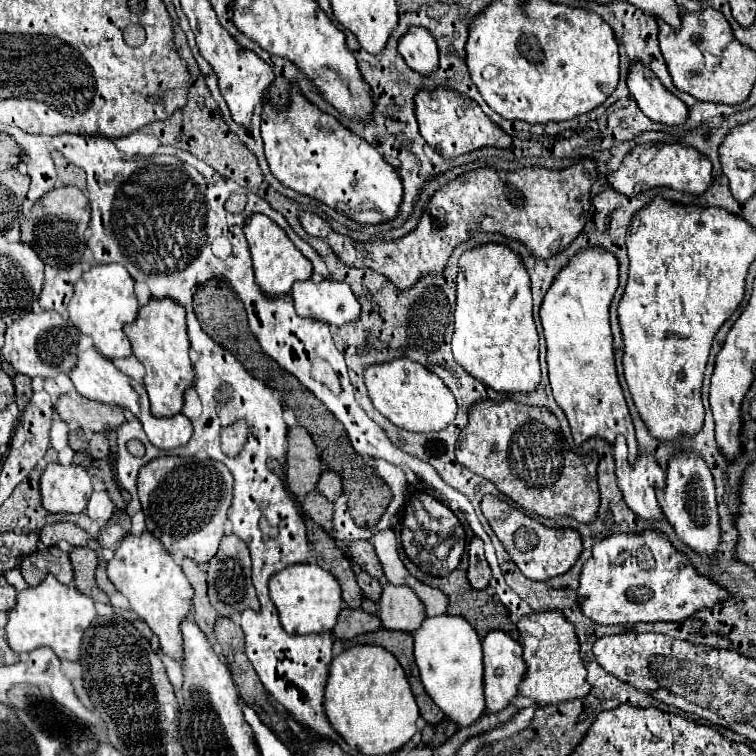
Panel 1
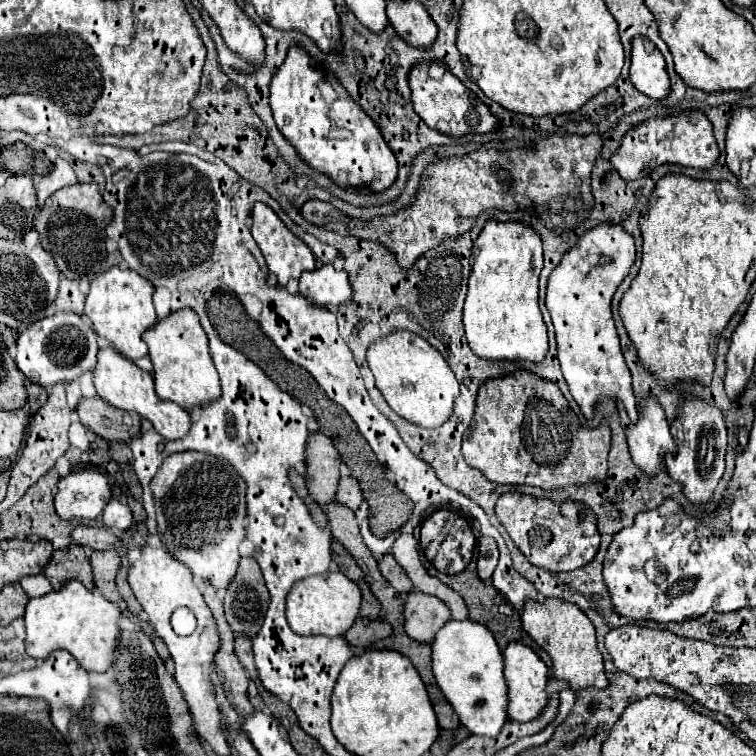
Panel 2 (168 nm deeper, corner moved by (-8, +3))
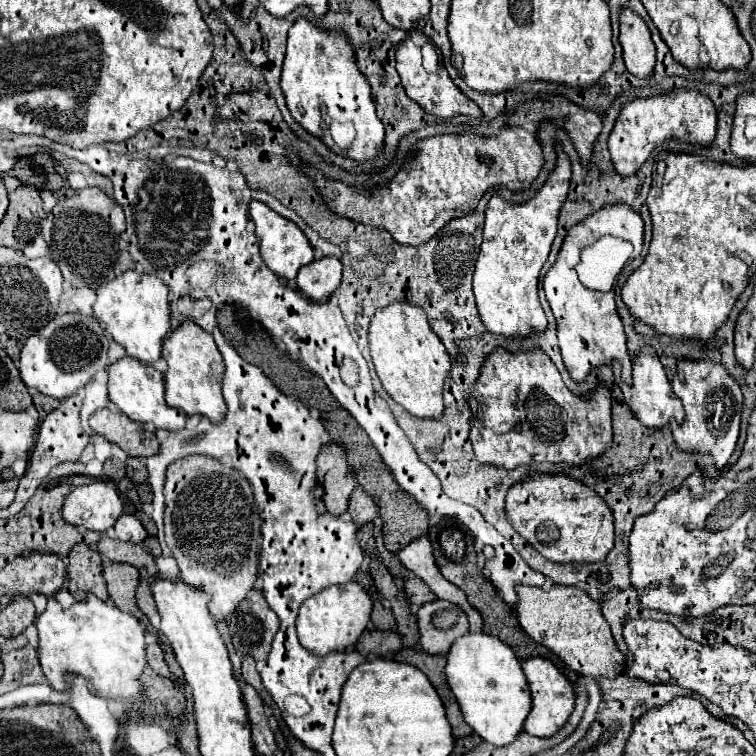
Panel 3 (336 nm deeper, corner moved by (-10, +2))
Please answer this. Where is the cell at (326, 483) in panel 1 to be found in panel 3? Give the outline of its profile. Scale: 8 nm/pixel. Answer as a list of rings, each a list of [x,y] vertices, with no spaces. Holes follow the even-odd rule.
[[[356,487],[348,501],[348,513],[352,515],[354,523],[366,523],[366,521],[374,521],[378,509],[366,491],[362,487]]]

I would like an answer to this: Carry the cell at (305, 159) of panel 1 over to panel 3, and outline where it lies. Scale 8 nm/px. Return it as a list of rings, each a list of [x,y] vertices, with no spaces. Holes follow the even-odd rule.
[[[298,19],[288,31],[288,51],[282,65],[280,87],[294,121],[300,123],[310,135],[318,137],[336,155],[362,163],[384,151],[384,125],[376,117],[376,103],[372,101],[370,85],[356,69],[356,63],[352,61],[352,45],[348,45],[344,37],[336,37],[336,33],[326,33],[322,27],[316,27],[306,19]]]

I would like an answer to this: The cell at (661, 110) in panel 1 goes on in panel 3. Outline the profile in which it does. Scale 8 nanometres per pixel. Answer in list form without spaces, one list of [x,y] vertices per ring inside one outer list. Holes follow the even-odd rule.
[[[624,11],[620,21],[620,45],[624,49],[624,63],[628,73],[638,79],[650,79],[656,67],[656,45],[650,37],[642,17],[632,11]]]

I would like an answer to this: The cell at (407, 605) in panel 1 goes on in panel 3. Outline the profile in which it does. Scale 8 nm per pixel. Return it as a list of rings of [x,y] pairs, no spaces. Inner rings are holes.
[[[436,599],[432,603],[426,603],[420,607],[418,611],[418,631],[420,631],[420,647],[426,653],[448,653],[448,645],[452,645],[452,641],[456,641],[456,637],[464,635],[468,631],[468,621],[464,611],[460,611],[456,605]],[[442,609],[452,609],[458,615],[456,625],[452,625],[450,629],[438,629],[432,625],[432,617],[436,611]]]

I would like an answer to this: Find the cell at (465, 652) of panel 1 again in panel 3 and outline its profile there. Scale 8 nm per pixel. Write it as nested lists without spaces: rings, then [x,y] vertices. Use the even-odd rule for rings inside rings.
[[[466,633],[452,643],[446,659],[444,673],[462,709],[464,721],[484,741],[492,745],[508,745],[522,731],[524,717],[530,709],[528,685],[512,649],[494,635]]]

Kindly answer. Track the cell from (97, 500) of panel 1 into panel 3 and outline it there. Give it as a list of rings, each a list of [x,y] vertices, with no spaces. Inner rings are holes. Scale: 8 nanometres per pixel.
[[[122,513],[114,525],[116,537],[120,541],[132,541],[132,543],[142,543],[146,539],[146,531],[140,525],[140,521],[134,515],[126,515]]]

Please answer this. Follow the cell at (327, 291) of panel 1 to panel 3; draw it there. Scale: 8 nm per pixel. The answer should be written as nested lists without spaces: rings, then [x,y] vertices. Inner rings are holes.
[[[322,257],[318,261],[312,261],[310,265],[304,265],[296,277],[298,289],[314,301],[322,301],[334,293],[340,287],[340,281],[342,263],[338,257]]]

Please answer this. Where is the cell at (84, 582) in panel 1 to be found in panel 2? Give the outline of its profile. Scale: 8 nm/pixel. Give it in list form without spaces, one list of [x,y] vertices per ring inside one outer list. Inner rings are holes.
[[[106,550],[106,552],[92,552],[90,564],[94,568],[94,582],[98,592],[106,596],[110,602],[122,604],[122,596],[116,588],[116,574],[120,568],[120,556],[116,550]]]

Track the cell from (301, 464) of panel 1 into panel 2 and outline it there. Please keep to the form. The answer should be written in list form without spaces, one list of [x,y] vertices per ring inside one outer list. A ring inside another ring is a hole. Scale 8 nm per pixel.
[[[320,432],[310,436],[306,446],[306,486],[320,506],[334,502],[340,462],[340,454],[328,436]]]

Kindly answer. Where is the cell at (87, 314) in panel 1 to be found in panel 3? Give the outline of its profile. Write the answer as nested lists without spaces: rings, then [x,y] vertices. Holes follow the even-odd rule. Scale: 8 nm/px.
[[[124,271],[120,277],[98,287],[98,299],[94,303],[94,317],[104,323],[106,331],[116,343],[120,343],[128,355],[138,361],[152,363],[160,357],[162,339],[168,333],[168,287],[156,275]]]

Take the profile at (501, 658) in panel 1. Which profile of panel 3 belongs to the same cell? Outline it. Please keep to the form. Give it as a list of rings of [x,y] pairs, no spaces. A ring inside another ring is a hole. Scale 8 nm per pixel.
[[[542,657],[524,659],[522,671],[526,675],[526,681],[530,687],[530,697],[532,697],[532,709],[524,721],[524,731],[532,733],[536,737],[550,737],[564,725],[568,715],[572,713],[572,707],[574,707],[572,685],[548,659],[542,659]]]

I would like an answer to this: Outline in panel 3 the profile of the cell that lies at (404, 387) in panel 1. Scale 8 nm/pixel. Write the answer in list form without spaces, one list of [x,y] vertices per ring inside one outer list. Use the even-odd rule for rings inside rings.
[[[392,303],[376,311],[368,341],[386,393],[414,417],[440,419],[444,413],[444,381],[452,371],[452,361],[442,341],[432,333],[424,309],[408,303]]]

